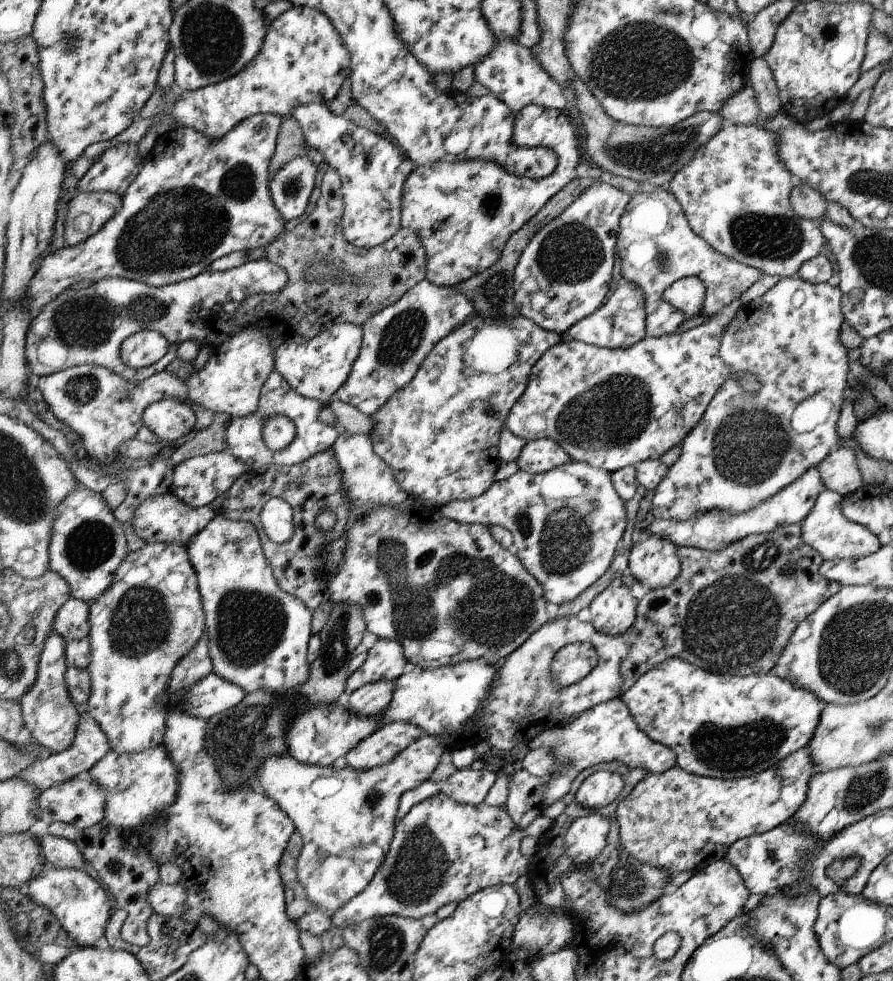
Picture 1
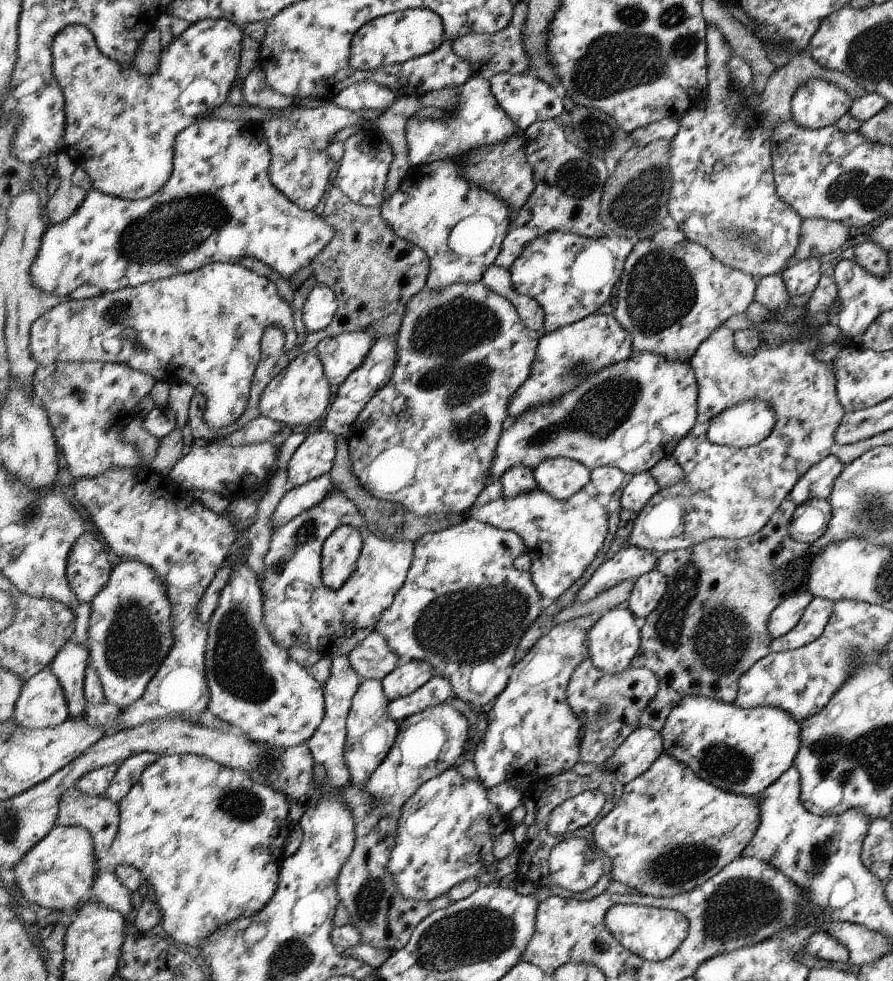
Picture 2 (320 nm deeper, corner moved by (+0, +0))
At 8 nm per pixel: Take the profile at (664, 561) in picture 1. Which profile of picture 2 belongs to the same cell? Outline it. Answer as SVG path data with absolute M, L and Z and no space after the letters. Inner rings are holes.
M655 568L636 580L628 598L629 609L645 620L661 604L668 590L668 579L664 573Z

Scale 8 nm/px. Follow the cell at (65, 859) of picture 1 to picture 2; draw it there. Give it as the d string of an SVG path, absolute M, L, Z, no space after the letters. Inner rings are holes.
M99 870L99 881L95 887L95 896L106 907L120 911L125 917L132 914L134 902L132 902L133 890L126 886L117 873Z

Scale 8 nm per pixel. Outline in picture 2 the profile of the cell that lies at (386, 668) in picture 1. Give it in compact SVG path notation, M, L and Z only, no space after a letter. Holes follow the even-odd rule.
M376 679L362 680L353 696L351 709L347 716L345 761L346 766L349 767L351 782L355 786L362 786L369 781L378 766L388 756L389 750L396 744L400 725L387 711L389 702L381 680Z

